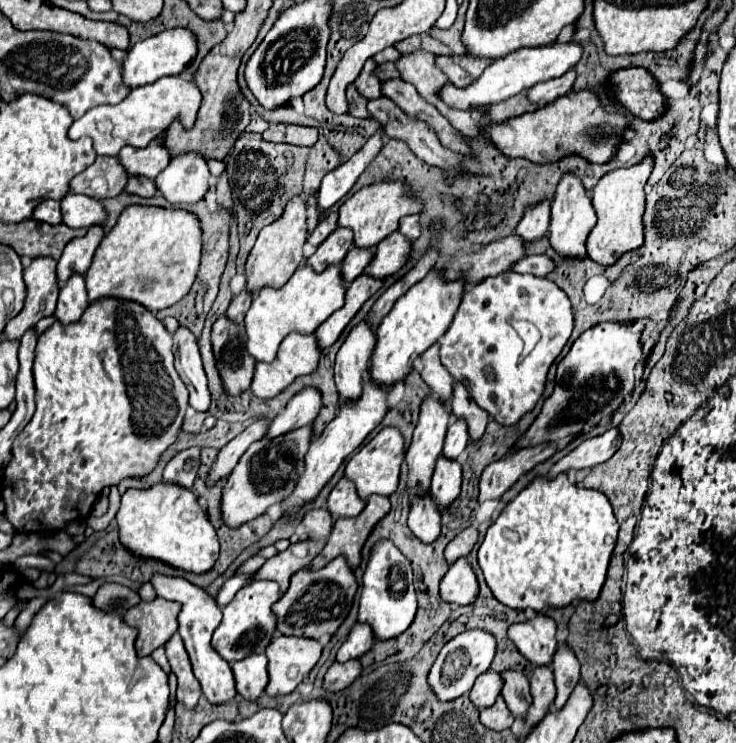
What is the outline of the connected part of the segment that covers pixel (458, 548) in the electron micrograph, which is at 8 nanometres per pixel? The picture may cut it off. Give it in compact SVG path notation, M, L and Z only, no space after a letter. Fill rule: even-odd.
M473 526L465 528L461 534L457 534L457 538L453 538L447 548L445 548L445 560L449 564L457 562L463 556L469 556L469 552L473 550L473 546L477 544L477 530Z

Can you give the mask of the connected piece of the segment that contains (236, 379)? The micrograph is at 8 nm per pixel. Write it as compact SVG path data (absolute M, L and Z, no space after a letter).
M221 316L213 324L211 342L223 390L229 396L245 392L251 384L255 368L255 360L245 352L245 328Z

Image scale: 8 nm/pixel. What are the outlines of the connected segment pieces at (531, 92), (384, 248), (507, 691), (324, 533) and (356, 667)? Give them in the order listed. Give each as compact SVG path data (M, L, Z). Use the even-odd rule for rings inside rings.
M571 68L569 72L565 72L565 74L559 76L559 78L553 78L553 80L541 82L541 84L535 84L535 86L529 88L525 94L527 94L527 98L529 98L531 104L545 106L545 104L555 102L559 96L565 96L565 94L571 90L573 82L575 82L575 70Z
M393 232L391 236L387 236L385 240L377 244L375 256L371 264L365 268L365 274L379 278L379 280L395 274L405 264L409 248L411 248L411 242L405 240L399 232Z
M505 670L503 680L505 684L503 684L501 696L505 698L507 708L511 710L515 718L525 718L533 700L529 692L529 680L521 672L515 672L515 670Z
M319 508L319 510L309 510L303 516L301 524L305 528L307 538L319 540L319 538L327 538L329 536L331 526L333 526L333 518L331 518L331 514L325 508Z
M353 658L353 660L347 660L347 662L333 662L325 674L325 680L323 680L323 686L325 690L329 692L339 692L339 690L345 690L359 674L361 674L361 660L359 658Z

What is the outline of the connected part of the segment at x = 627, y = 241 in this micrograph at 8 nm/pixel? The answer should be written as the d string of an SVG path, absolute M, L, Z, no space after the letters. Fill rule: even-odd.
M647 154L639 164L607 172L593 188L593 206L597 212L597 224L587 238L587 254L595 262L609 266L623 252L639 248L643 244L643 210L645 210L643 188L651 170L653 170L653 156Z

